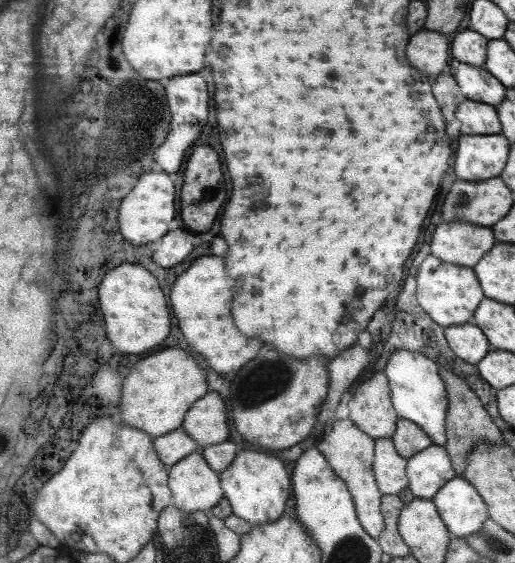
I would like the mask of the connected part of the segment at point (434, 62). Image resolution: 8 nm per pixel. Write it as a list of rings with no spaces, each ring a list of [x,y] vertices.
[[[422,29],[412,36],[408,44],[408,58],[412,58],[412,66],[416,66],[430,80],[442,76],[448,70],[448,54],[450,42],[440,31]]]

